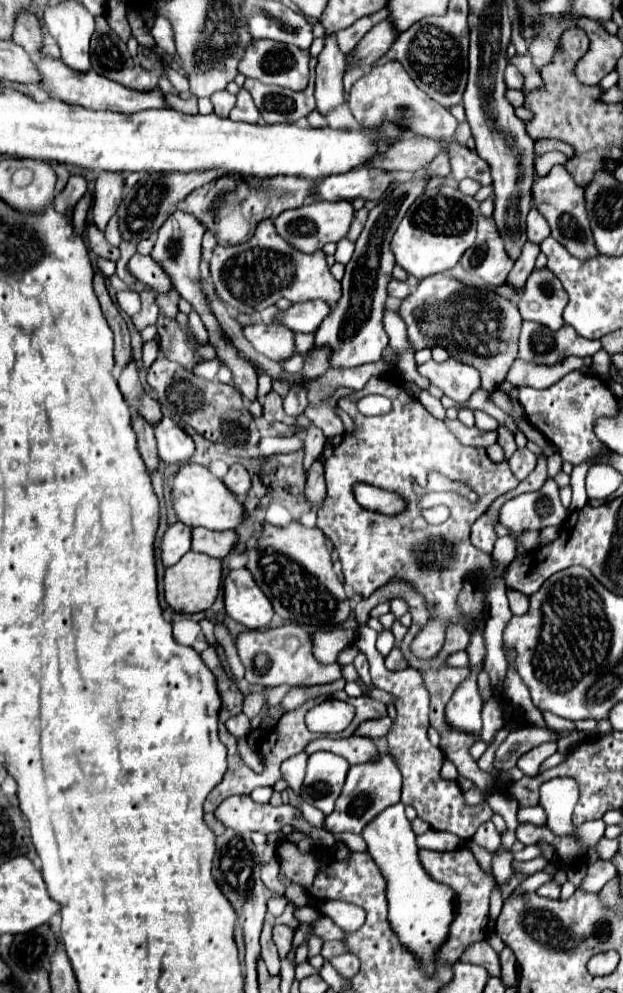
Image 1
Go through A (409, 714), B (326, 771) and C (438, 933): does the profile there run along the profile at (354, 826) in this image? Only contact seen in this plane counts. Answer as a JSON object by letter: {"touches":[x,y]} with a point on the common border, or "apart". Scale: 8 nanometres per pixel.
{"A":{"touches":[400,773]},"B":{"touches":[340,792]},"C":{"touches":[378,814]}}

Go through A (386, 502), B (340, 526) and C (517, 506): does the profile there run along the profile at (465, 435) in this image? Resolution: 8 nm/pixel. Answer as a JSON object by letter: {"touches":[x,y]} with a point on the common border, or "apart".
{"A":"apart","B":{"touches":[459,439]},"C":"apart"}

